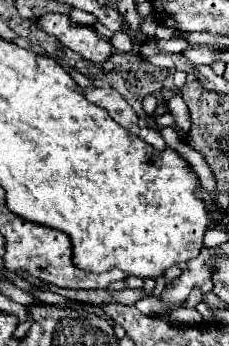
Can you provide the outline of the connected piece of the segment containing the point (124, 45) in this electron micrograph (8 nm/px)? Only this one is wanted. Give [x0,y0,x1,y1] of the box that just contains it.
[110,32,134,52]

